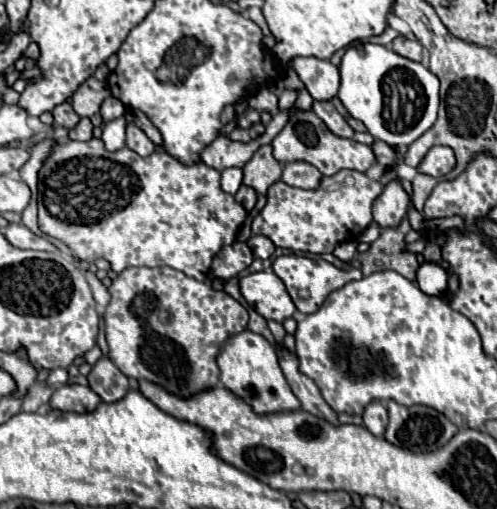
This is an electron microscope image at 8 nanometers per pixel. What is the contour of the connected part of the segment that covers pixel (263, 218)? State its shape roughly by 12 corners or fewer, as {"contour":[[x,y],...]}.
{"contour":[[353,169],[317,189],[275,181],[253,233],[333,253],[373,221],[383,185]]}

